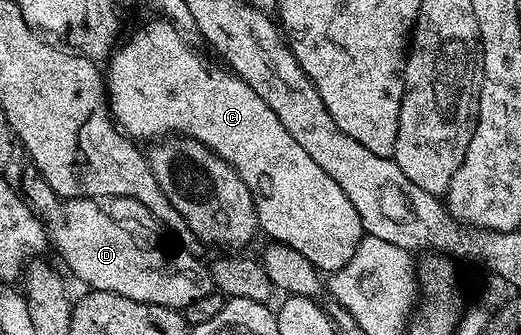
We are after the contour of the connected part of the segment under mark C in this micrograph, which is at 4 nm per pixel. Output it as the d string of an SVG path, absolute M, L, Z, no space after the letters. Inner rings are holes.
M156 16L153 22L138 27L129 36L128 42L121 41L113 49L106 62L106 93L113 122L133 140L159 140L175 132L209 146L218 157L235 168L238 176L242 176L254 200L259 229L266 232L271 241L294 248L321 273L333 274L345 267L364 237L358 212L345 192L299 147L278 116L254 92L254 88L250 88L250 84L233 74L231 69L207 62L180 34L183 33L171 22ZM167 34L176 46L163 46L159 42L159 38Z

